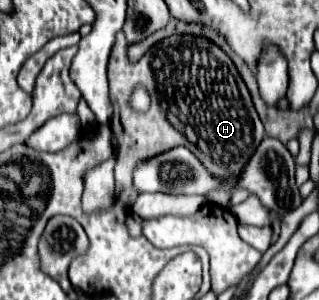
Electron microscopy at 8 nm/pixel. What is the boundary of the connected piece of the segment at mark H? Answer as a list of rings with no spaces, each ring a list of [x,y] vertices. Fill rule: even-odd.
[[[116,34],[116,46],[112,48],[108,64],[108,82],[114,106],[110,128],[114,134],[118,200],[124,200],[128,208],[136,200],[138,192],[132,186],[132,170],[136,164],[174,146],[186,146],[196,154],[196,158],[200,158],[202,166],[214,178],[220,178],[222,190],[206,194],[206,200],[228,208],[230,196],[248,164],[248,158],[252,158],[256,146],[260,146],[264,138],[264,126],[234,62],[220,46],[212,44],[212,40],[202,34],[166,36],[136,64],[128,62],[126,50],[128,42],[124,34]],[[136,84],[144,84],[152,96],[152,106],[146,114],[136,114],[126,104],[128,94]]]

